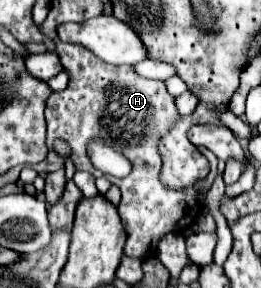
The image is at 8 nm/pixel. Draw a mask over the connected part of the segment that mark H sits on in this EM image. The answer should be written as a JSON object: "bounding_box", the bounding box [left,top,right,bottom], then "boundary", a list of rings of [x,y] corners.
{"bounding_box":[35,41,199,259],"boundary":[[[55,41],[55,43],[57,43],[57,53],[61,55],[61,63],[63,63],[65,71],[69,73],[69,85],[63,91],[55,91],[47,99],[45,119],[47,119],[49,155],[47,155],[45,161],[35,165],[35,171],[49,173],[49,171],[57,171],[65,165],[65,159],[53,149],[53,143],[57,139],[63,139],[69,147],[73,147],[75,167],[79,171],[89,171],[93,177],[101,177],[103,173],[95,171],[95,167],[91,165],[91,161],[87,157],[87,141],[91,137],[99,137],[107,145],[121,151],[127,159],[131,159],[133,171],[125,179],[115,179],[115,177],[109,177],[109,179],[111,179],[111,183],[115,183],[121,189],[121,203],[119,203],[117,209],[119,209],[121,221],[123,221],[123,225],[129,233],[127,243],[125,243],[125,255],[135,257],[135,259],[147,259],[155,253],[155,249],[157,249],[157,245],[159,245],[159,241],[165,233],[189,227],[193,223],[193,219],[197,217],[197,211],[199,211],[195,185],[189,185],[183,191],[183,189],[171,189],[165,183],[161,183],[161,157],[157,153],[157,139],[159,139],[161,133],[167,131],[169,123],[179,117],[175,103],[173,103],[173,95],[167,93],[163,81],[143,79],[143,77],[135,75],[135,71],[129,65],[109,65],[109,63],[101,61],[97,55],[89,53],[87,49],[81,49],[81,45],[61,45],[61,41]]]}

